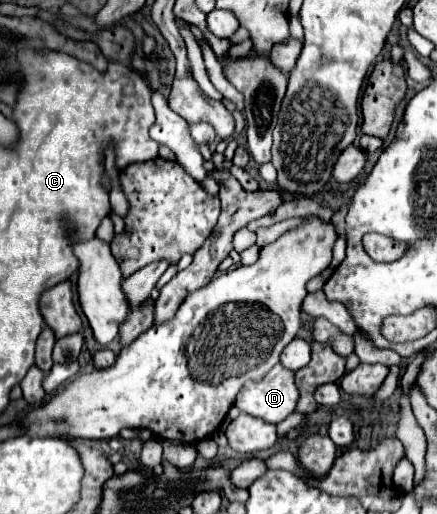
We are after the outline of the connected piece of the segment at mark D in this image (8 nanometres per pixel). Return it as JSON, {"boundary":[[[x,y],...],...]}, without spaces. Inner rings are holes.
{"boundary":[[[277,364],[261,382],[247,382],[237,394],[235,406],[245,414],[279,424],[295,410],[297,400],[299,390],[295,384],[295,372]]]}

